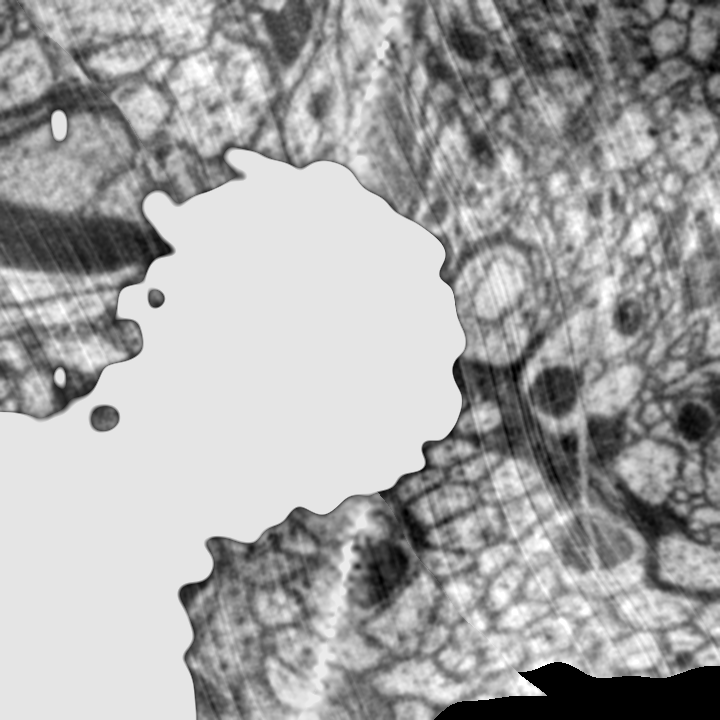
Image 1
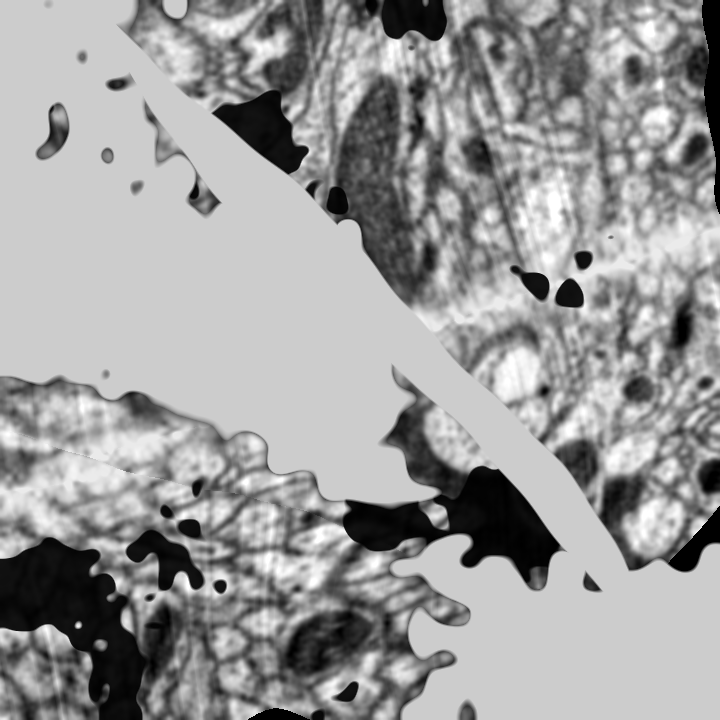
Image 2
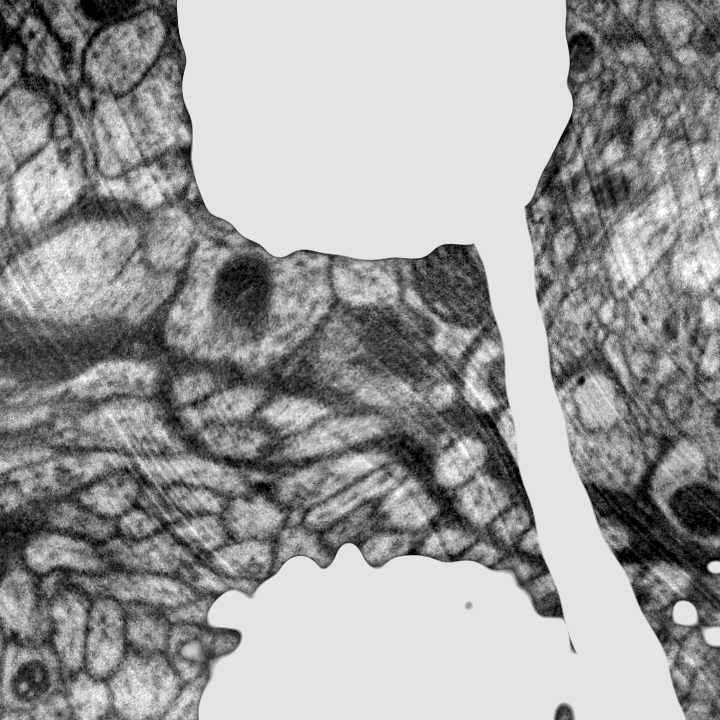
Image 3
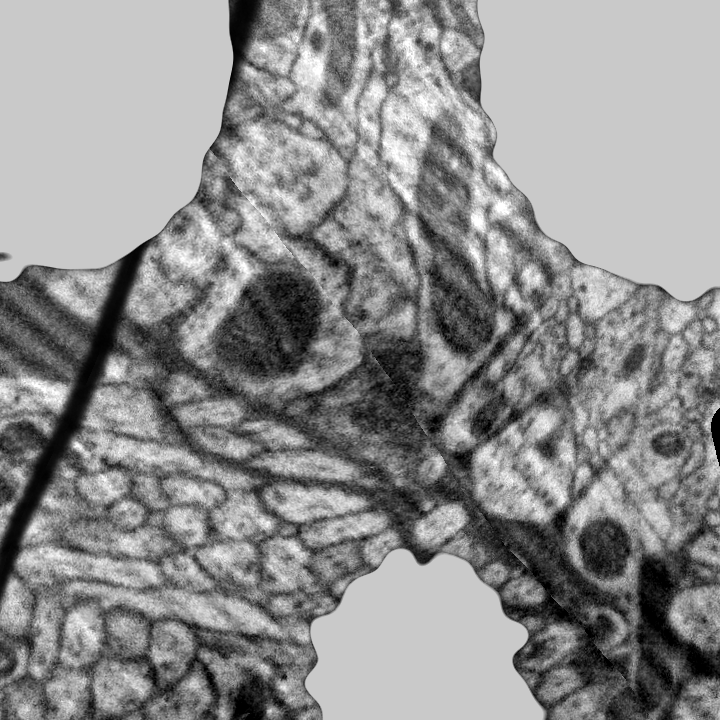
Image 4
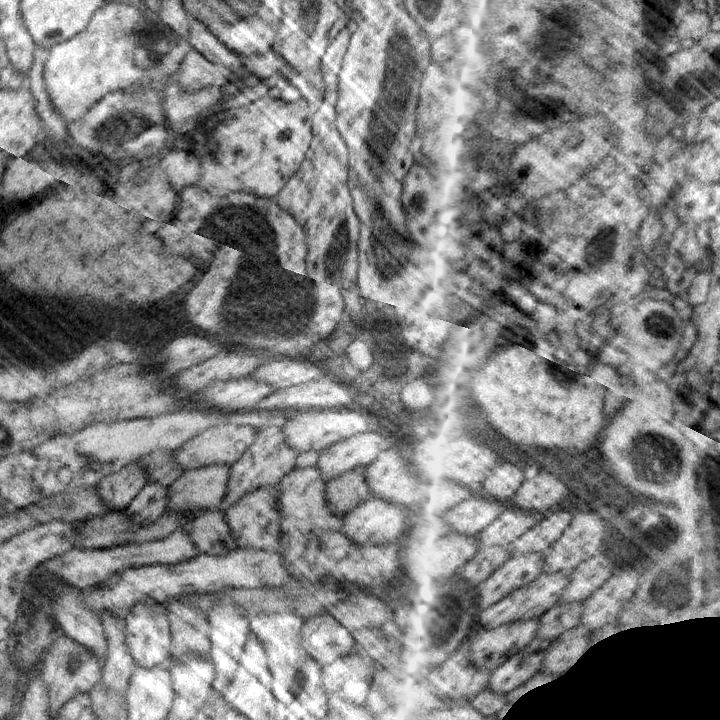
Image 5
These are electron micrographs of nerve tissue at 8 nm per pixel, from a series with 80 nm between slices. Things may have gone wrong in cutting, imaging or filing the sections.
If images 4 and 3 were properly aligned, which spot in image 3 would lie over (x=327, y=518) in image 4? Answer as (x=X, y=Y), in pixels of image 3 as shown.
(x=328, y=498)

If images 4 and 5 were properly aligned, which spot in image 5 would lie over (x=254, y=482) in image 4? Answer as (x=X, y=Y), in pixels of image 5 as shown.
(x=286, y=414)

